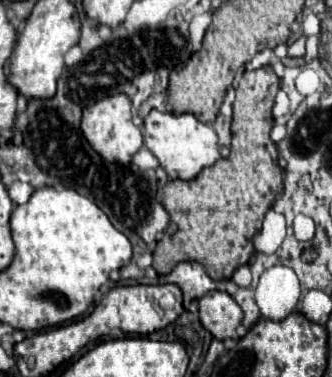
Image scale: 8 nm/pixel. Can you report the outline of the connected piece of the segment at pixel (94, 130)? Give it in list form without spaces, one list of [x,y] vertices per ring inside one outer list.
[[[125,94],[109,96],[109,98],[103,98],[103,100],[97,100],[93,106],[87,106],[83,110],[81,130],[87,138],[87,142],[93,146],[93,150],[97,154],[101,154],[101,158],[107,160],[107,162],[129,164],[133,160],[133,156],[143,146],[141,128],[137,128],[131,122],[131,100]]]

